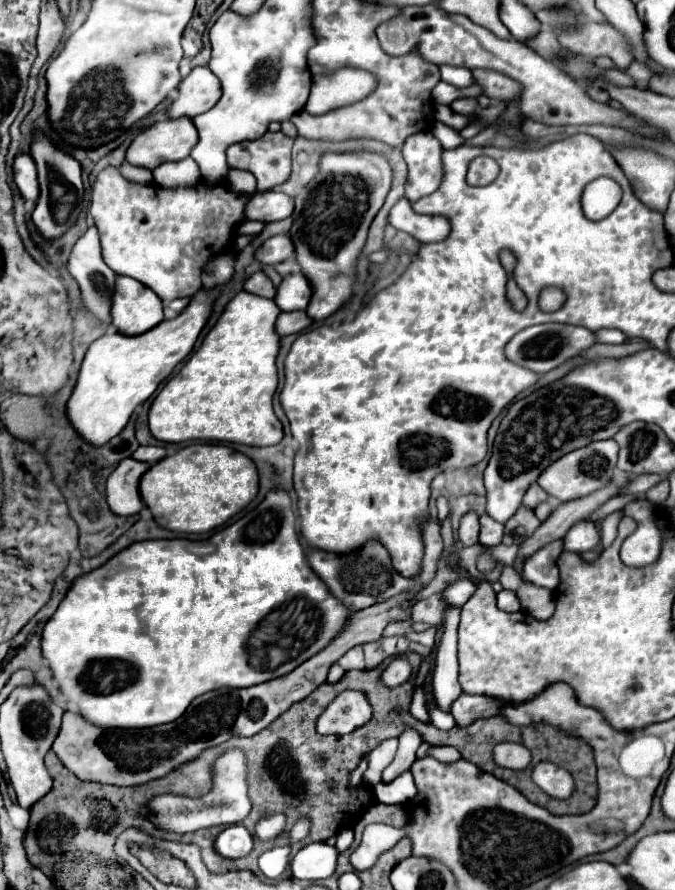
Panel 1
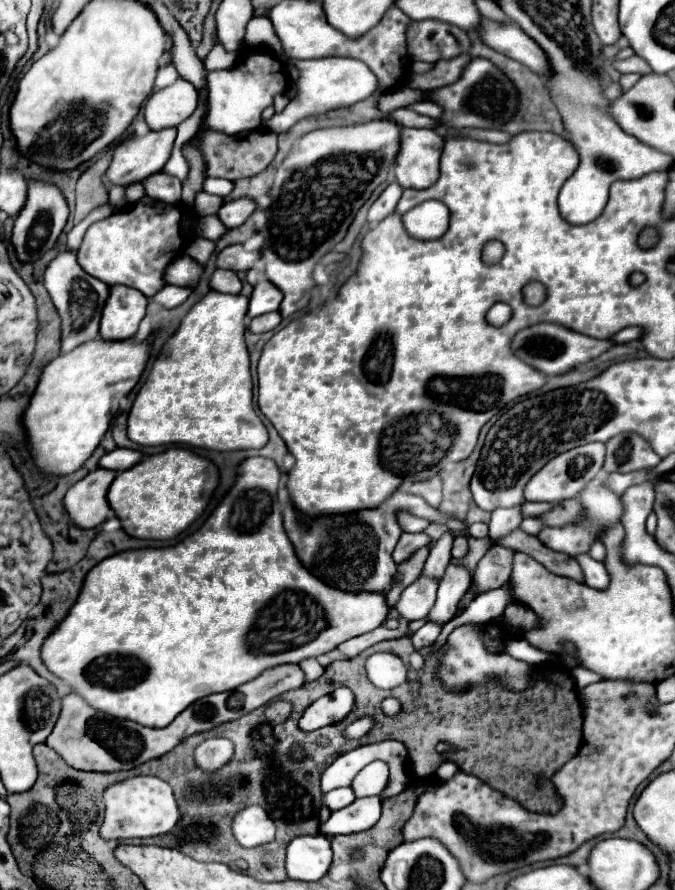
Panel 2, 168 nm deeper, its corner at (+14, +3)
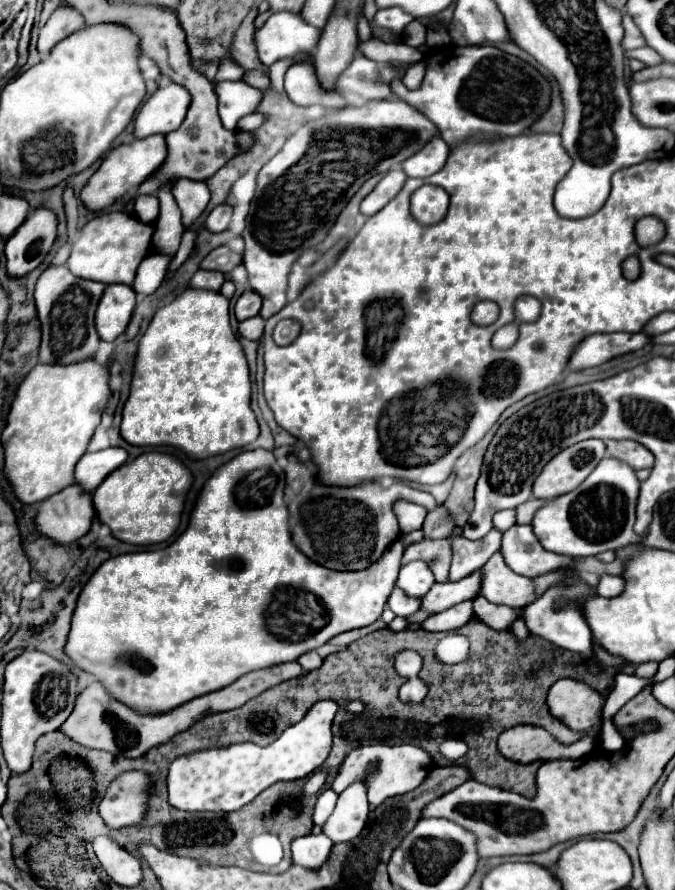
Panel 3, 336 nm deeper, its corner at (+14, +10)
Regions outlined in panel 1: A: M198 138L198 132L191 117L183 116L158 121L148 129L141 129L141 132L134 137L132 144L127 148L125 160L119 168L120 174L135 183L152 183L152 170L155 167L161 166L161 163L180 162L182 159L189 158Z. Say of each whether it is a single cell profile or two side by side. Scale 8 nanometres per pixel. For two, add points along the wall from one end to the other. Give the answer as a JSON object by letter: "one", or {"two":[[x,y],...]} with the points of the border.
{"A":{"two":[[125,160],[131,164],[145,166],[151,170]]}}

